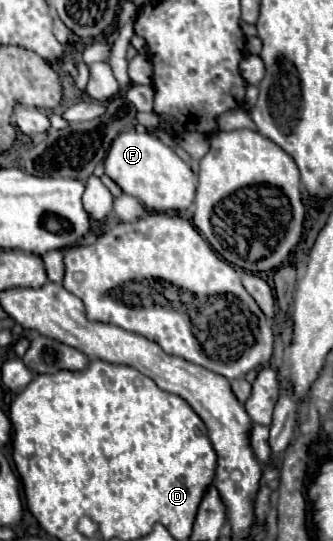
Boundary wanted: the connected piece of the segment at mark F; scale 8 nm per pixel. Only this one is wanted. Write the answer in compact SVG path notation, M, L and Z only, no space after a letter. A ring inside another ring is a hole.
M136 130L118 134L104 160L104 170L124 190L124 194L140 198L142 204L156 212L186 210L196 196L196 174L190 164L178 158L178 154L158 138Z

